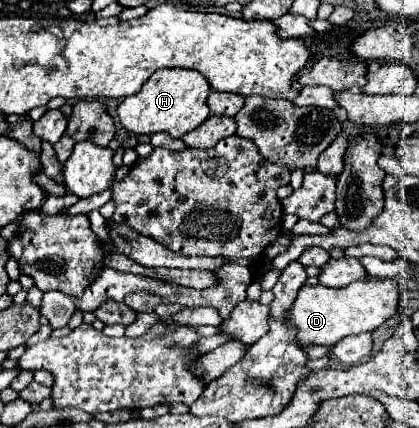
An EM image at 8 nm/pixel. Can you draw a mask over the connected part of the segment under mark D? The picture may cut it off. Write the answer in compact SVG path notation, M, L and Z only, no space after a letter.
M366 277L364 281L354 281L354 285L342 289L328 289L324 285L304 285L294 305L288 309L288 323L296 327L296 341L298 345L336 345L340 339L348 335L358 335L364 331L374 331L386 319L396 313L398 307L398 281L394 279L378 279Z

